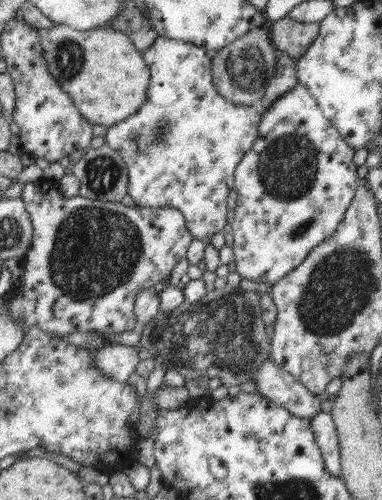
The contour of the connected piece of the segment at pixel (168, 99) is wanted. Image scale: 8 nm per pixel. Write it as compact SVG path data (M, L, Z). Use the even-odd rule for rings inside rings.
M158 36L153 44L142 52L142 57L145 64L149 67L150 82L147 90L147 99L145 103L130 117L122 120L116 126L111 126L107 130L104 138L106 144L124 160L128 172L128 194L135 201L139 207L150 207L151 209L157 208L175 208L179 210L185 218L187 228L190 233L199 240L203 240L209 244L210 238L222 230L226 224L227 217L227 197L229 192L234 188L234 170L241 162L243 155L255 144L255 138L259 134L259 124L261 124L262 112L258 106L239 105L236 103L228 102L225 98L217 93L217 89L213 86L213 73L211 73L211 66L213 66L212 58L207 56L207 50L199 48L194 44L183 42L179 39L172 39L167 37Z

